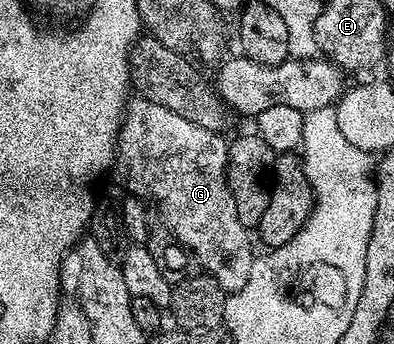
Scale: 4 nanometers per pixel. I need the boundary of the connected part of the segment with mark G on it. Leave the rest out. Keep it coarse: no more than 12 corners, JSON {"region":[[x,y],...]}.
{"region":[[137,96],[115,171],[232,292],[255,251],[225,136]]}

